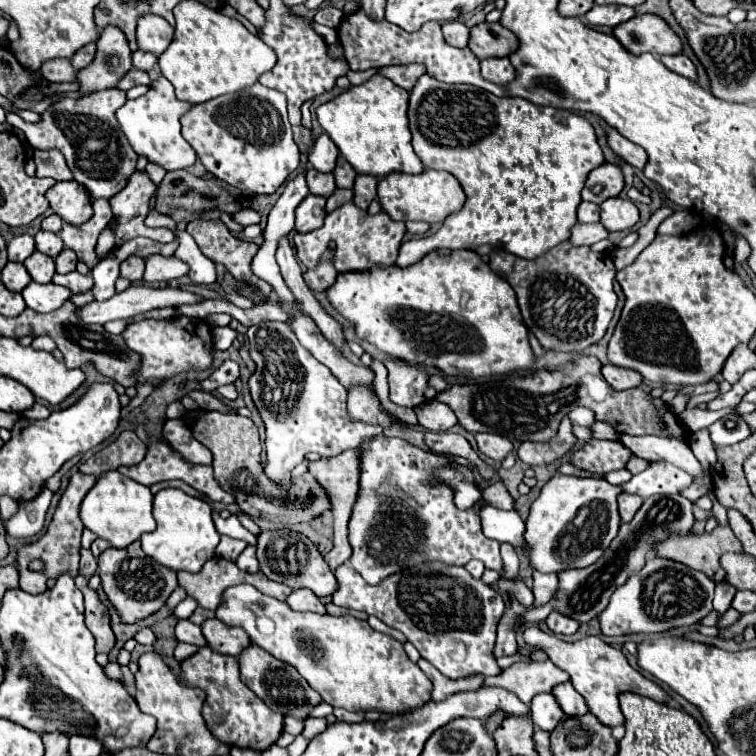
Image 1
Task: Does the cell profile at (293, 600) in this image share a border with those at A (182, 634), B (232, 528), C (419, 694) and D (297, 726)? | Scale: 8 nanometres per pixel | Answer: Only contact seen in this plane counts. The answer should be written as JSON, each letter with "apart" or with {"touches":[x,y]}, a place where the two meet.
{"A":"apart","B":"apart","C":{"touches":[303,611]},"D":"apart"}

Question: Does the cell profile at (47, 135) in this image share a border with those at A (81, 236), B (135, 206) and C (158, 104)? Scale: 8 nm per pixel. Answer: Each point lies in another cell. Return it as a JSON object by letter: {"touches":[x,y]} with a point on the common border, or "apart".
{"A":{"touches":[100,199]},"B":{"touches":[124,187]},"C":{"touches":[122,131]}}

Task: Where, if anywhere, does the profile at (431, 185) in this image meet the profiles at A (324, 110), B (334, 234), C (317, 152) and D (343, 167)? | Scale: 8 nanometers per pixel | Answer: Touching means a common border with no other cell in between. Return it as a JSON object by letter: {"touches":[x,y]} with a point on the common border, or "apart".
{"A":{"touches":[401,172]},"B":{"touches":[391,218]},"C":"apart","D":"apart"}

